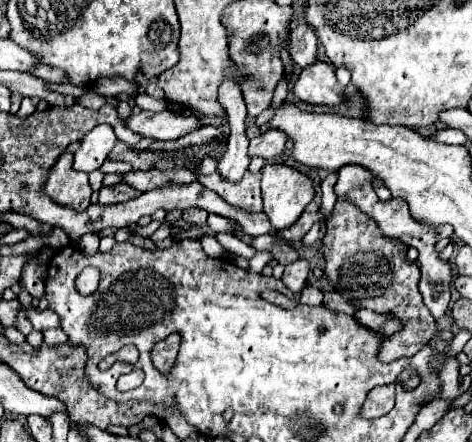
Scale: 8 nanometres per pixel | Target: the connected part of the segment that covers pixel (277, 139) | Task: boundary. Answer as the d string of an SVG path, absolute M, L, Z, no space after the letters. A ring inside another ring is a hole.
M267 131L267 133L263 133L259 137L253 137L249 141L249 157L261 157L261 159L269 161L277 153L281 153L285 143L287 143L287 137L283 133Z

